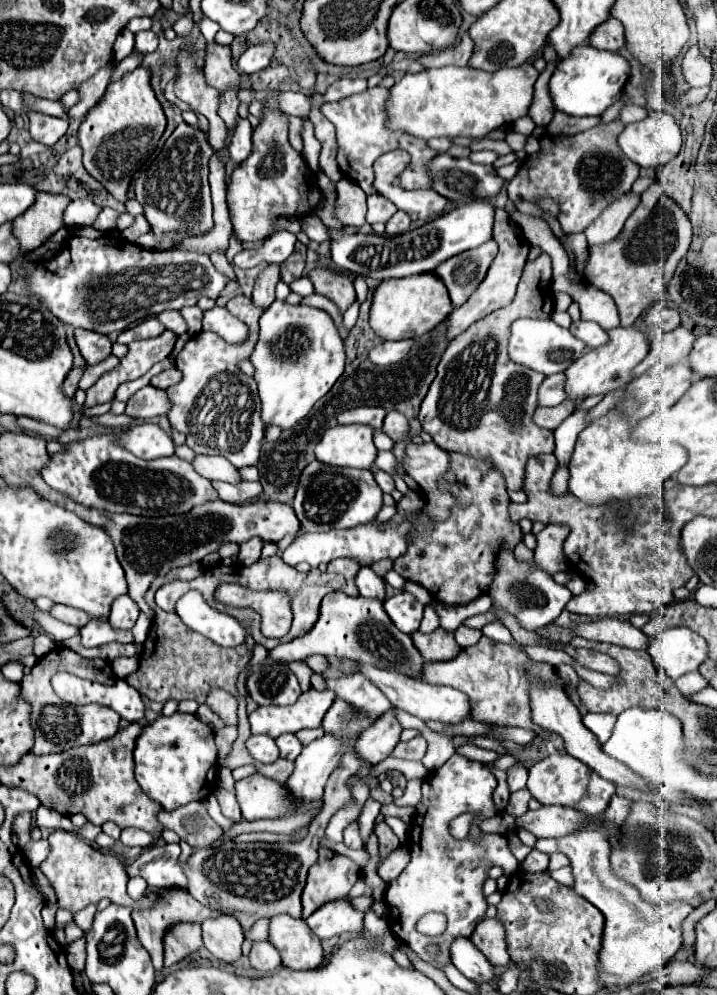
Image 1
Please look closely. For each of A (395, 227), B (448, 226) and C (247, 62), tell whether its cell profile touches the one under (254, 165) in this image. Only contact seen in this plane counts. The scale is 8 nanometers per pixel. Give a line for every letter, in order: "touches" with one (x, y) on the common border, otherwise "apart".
A: apart
B: touches (319, 200)
C: apart

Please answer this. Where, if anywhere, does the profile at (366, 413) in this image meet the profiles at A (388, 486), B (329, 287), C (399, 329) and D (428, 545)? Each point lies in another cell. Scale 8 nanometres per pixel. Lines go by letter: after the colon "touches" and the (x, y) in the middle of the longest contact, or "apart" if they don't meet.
A: apart
B: apart
C: apart
D: apart

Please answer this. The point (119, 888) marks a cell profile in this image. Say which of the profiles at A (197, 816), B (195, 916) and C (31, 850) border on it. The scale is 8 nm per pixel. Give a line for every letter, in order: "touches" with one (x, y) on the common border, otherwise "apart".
A: apart
B: touches (152, 902)
C: touches (48, 854)

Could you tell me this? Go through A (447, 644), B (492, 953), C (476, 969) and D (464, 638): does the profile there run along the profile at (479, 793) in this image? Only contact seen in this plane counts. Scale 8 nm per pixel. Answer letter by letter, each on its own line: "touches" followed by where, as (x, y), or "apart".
A: apart
B: touches (475, 926)
C: touches (451, 943)
D: apart

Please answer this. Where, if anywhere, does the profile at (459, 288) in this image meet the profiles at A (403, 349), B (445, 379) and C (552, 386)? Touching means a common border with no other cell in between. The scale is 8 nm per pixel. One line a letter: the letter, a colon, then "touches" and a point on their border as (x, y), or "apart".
A: apart
B: apart
C: apart

